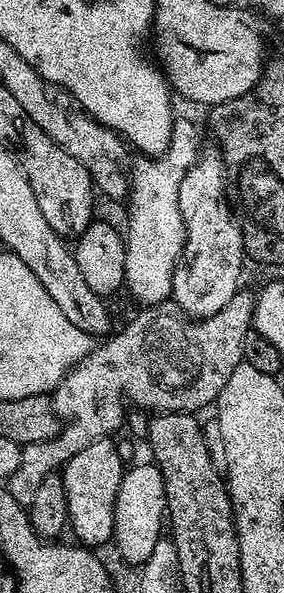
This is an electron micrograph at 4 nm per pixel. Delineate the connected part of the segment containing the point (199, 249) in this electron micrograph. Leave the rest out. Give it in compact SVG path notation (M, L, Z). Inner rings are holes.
M212 151L212 153L207 153L204 155L196 156L195 161L191 164L189 171L187 172L187 178L183 180L183 196L179 198L179 206L182 207L183 215L183 226L187 228L187 238L183 244L183 256L179 262L179 266L175 269L175 274L173 275L173 283L171 284L171 297L173 298L176 305L178 305L179 310L186 313L188 317L192 319L202 319L208 317L209 315L217 315L217 311L221 311L226 305L230 303L233 299L235 293L240 292L241 285L239 285L239 276L243 273L243 257L245 261L245 250L243 248L243 231L240 222L237 220L235 222L235 217L231 214L231 209L227 206L227 201L223 196L227 193L227 185L229 189L229 181L223 178L223 173L225 174L225 166L221 160L220 154L218 152Z

